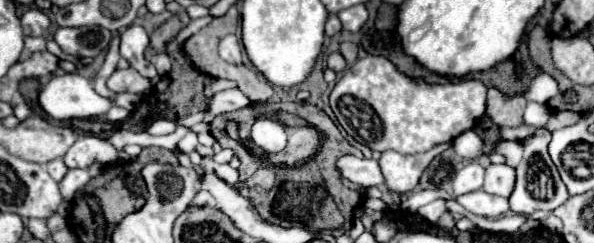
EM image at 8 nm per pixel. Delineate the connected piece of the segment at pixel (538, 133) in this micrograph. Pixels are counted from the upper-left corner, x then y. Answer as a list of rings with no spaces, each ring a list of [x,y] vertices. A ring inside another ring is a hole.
[[[528,101],[526,109],[524,109],[524,125],[532,127],[532,133],[522,141],[524,145],[524,157],[516,167],[516,189],[510,197],[510,209],[514,213],[524,213],[524,215],[532,215],[538,209],[548,209],[554,211],[556,207],[560,207],[566,199],[568,199],[568,191],[566,185],[562,183],[556,165],[552,163],[550,155],[548,155],[548,139],[550,131],[546,129],[548,119],[552,117],[552,109],[548,105],[540,105],[540,103],[532,103]],[[540,177],[550,177],[550,183],[542,183]]]

